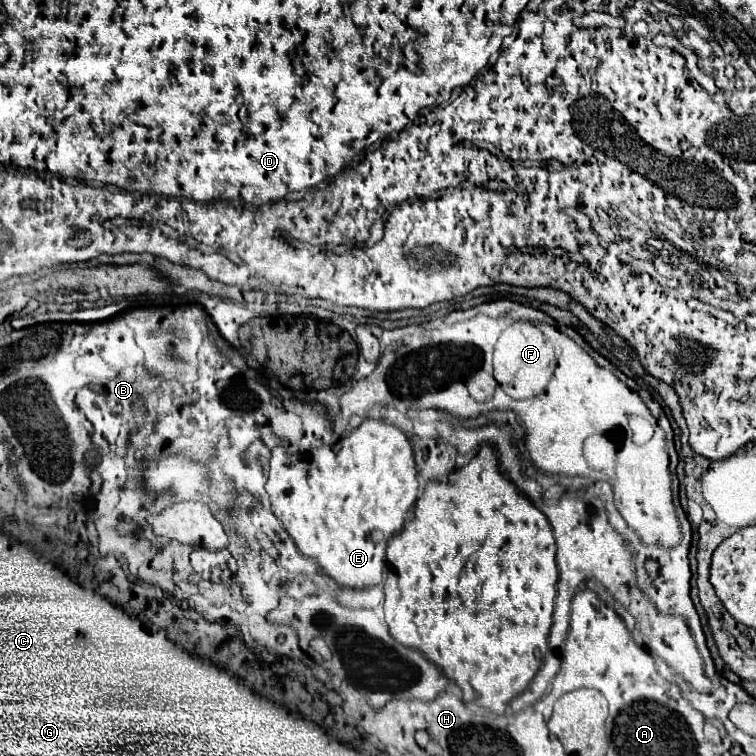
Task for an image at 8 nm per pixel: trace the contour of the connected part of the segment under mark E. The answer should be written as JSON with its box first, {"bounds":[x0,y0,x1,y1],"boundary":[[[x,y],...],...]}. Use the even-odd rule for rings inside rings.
{"bounds":[265,420,419,588],"boundary":[[[365,420],[335,448],[289,452],[279,444],[271,450],[271,470],[265,490],[271,496],[273,514],[283,522],[303,556],[315,558],[323,572],[339,586],[365,588],[383,580],[387,540],[403,528],[405,514],[413,508],[419,492],[419,472],[409,436],[383,420]]]}

